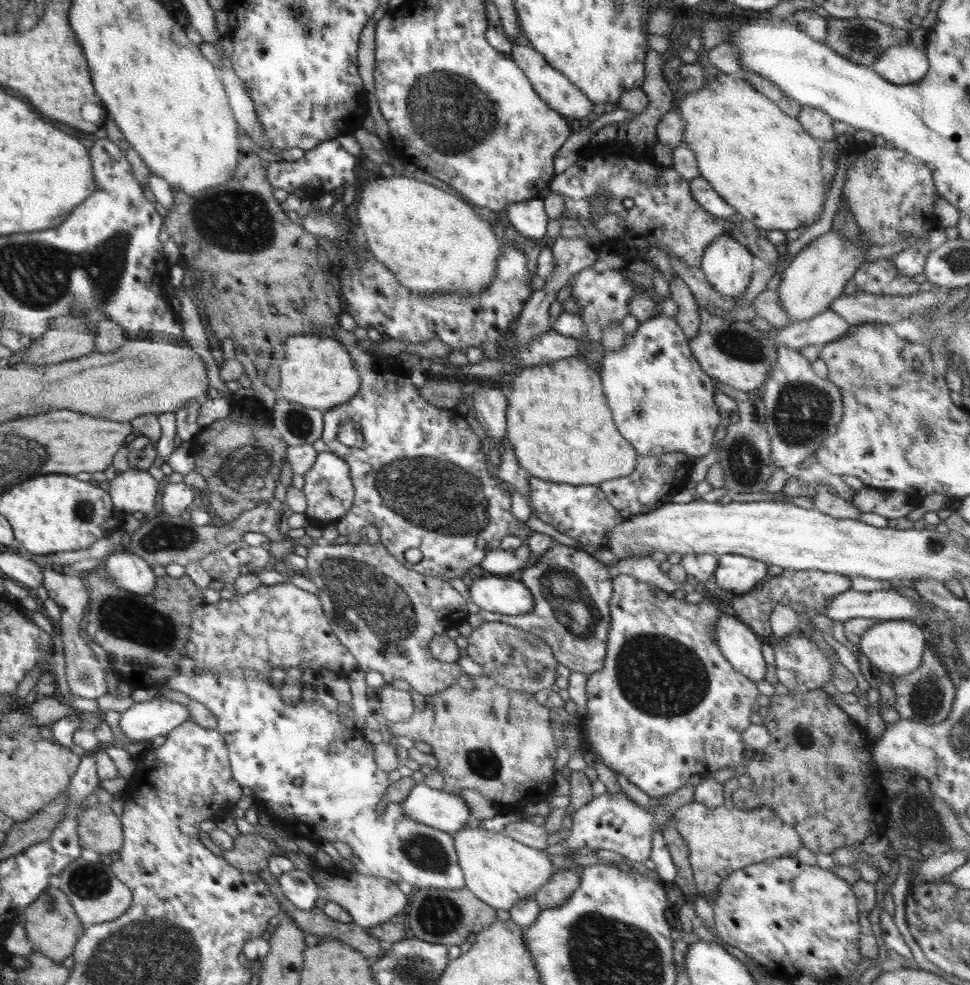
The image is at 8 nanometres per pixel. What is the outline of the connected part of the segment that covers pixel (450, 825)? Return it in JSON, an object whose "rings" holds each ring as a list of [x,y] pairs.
{"rings":[[[416,783],[402,800],[404,815],[428,826],[453,834],[470,818],[470,808],[460,795]]]}

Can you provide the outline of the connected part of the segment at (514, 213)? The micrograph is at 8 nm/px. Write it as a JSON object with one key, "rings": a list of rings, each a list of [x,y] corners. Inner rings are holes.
{"rings":[[[543,199],[526,200],[512,204],[506,211],[506,218],[517,231],[530,240],[542,240],[546,236],[548,215]]]}

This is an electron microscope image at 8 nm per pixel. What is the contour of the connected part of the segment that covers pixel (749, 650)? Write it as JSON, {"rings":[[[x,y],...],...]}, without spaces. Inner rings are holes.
{"rings":[[[727,610],[718,620],[716,640],[723,659],[737,672],[754,683],[765,680],[767,663],[762,656],[763,639]]]}

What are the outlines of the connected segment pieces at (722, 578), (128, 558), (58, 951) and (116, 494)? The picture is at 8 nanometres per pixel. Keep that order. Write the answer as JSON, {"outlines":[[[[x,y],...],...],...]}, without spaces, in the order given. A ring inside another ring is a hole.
{"outlines":[[[[741,554],[719,556],[713,579],[722,590],[734,595],[746,594],[761,583],[768,564]]],[[[120,549],[103,560],[103,568],[112,577],[114,584],[130,592],[148,595],[157,584],[157,577],[144,559]]],[[[57,885],[48,886],[30,906],[26,906],[23,913],[24,930],[34,950],[56,963],[61,963],[70,956],[74,950],[74,944],[77,944],[80,936],[85,934],[72,902]]],[[[130,468],[126,472],[117,473],[107,484],[113,505],[125,514],[142,512],[154,508],[158,484],[148,471]]]]}

